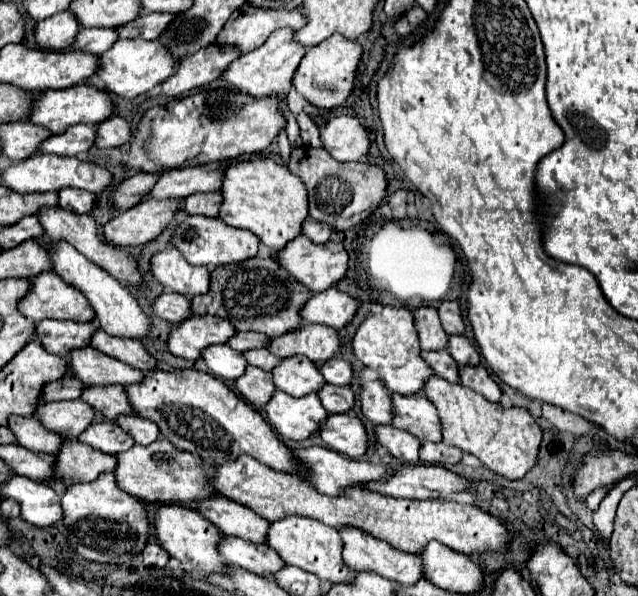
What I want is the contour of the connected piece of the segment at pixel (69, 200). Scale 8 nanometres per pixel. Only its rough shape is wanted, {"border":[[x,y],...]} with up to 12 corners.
{"border":[[61,189],[59,205],[75,213],[91,213],[97,197],[81,189]]}

